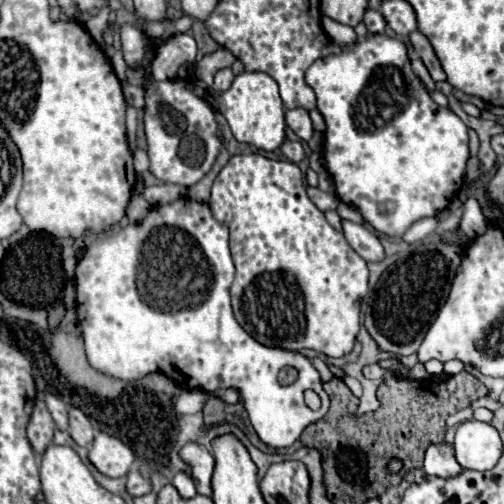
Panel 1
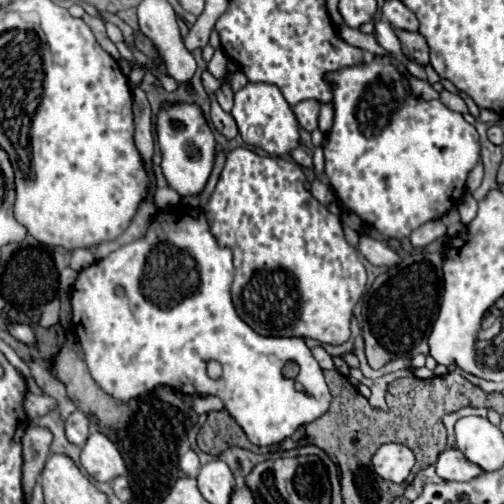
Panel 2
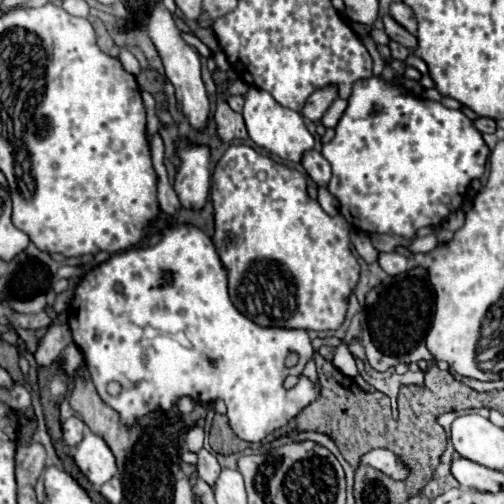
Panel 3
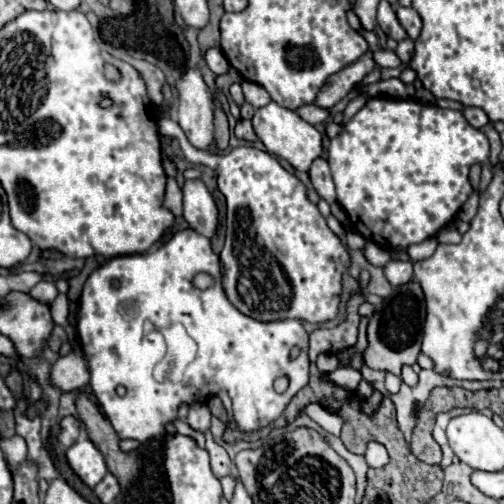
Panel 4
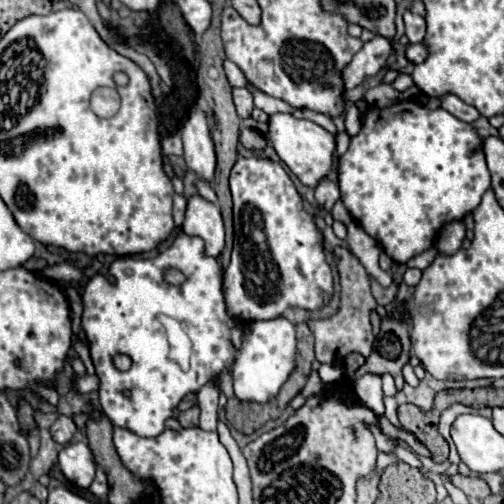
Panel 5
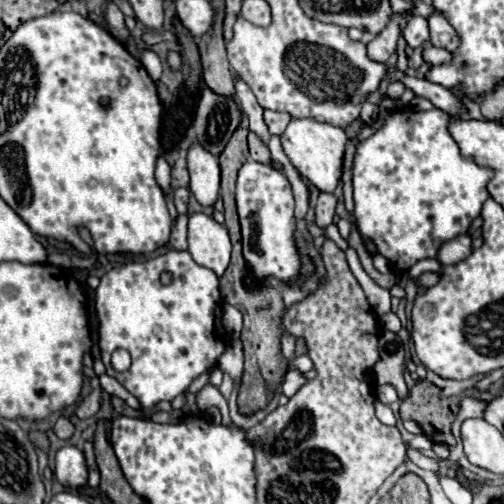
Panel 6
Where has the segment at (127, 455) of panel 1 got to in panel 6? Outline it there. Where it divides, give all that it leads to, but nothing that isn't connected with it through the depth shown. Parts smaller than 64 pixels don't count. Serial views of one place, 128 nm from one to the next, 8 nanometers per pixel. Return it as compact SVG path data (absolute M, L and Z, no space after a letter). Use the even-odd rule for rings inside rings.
M64 446L56 454L56 478L62 486L78 488L88 482L88 468L78 446Z

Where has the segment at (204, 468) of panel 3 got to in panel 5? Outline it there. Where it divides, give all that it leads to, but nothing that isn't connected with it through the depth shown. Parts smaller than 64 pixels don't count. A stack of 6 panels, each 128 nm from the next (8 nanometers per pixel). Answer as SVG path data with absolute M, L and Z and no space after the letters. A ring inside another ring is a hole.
M208 382L198 392L198 408L200 408L200 428L214 432L216 430L216 410L218 410L218 386L216 386L216 382Z

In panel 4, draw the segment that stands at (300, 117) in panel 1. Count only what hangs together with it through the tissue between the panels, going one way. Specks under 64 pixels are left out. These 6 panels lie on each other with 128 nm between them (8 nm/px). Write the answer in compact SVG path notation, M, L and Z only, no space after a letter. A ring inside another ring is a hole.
M366 52L358 62L346 66L344 70L340 70L338 74L332 74L326 84L322 86L322 90L316 96L316 106L320 108L334 108L342 98L346 98L346 94L352 92L352 88L376 66L376 62L372 60L372 54Z

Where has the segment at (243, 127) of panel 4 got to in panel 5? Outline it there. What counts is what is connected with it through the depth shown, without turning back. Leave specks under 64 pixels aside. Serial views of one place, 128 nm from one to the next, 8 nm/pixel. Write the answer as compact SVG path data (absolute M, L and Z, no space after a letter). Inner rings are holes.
M242 128L240 130L240 142L248 148L248 150L262 150L266 148L266 138L262 132L254 130L254 128Z

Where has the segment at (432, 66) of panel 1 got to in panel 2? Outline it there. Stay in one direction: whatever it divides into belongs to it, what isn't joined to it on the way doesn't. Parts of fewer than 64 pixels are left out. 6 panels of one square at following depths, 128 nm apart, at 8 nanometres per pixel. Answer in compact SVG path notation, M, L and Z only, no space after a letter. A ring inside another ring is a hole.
M396 30L396 36L400 38L404 50L422 66L430 64L430 50L428 44L424 40L424 36L420 32L406 32L406 30Z

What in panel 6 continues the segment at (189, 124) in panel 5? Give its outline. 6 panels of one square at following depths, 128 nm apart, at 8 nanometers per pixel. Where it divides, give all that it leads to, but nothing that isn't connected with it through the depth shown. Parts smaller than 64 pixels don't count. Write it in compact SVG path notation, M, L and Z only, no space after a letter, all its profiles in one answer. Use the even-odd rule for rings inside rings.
M196 136L190 138L188 148L188 170L190 170L190 190L196 200L204 206L214 206L220 192L220 166L218 158L212 156Z

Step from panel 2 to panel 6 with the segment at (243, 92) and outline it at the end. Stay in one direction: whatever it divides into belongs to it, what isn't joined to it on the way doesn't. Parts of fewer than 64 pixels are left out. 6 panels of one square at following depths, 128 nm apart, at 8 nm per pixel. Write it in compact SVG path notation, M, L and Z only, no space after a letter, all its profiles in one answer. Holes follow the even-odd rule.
M312 118L292 120L282 132L280 142L286 156L290 158L290 162L294 164L294 168L300 172L302 178L306 178L312 186L316 186L322 192L334 192L342 176L342 156L344 156L344 146L348 142L348 136L342 128Z

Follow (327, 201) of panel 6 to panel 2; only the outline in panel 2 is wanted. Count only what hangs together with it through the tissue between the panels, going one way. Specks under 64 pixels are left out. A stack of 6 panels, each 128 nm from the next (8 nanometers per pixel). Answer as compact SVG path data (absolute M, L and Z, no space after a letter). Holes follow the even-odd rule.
M300 144L300 146L296 146L292 152L290 152L290 156L294 158L294 162L298 162L300 166L304 166L304 168L312 168L312 154Z

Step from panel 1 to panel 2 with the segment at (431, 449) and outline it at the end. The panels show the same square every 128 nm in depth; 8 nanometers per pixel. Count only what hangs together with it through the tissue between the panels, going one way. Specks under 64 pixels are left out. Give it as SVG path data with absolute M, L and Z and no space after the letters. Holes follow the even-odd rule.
M448 448L438 454L436 460L436 474L442 480L454 480L454 482L468 482L474 476L482 474L482 470L464 458L464 454L458 448Z

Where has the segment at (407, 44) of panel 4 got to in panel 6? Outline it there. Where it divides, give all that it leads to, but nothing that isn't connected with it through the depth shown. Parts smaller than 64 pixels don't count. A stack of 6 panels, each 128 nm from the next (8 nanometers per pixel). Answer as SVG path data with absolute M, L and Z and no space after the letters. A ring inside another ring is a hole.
M430 46L430 48L422 50L422 60L428 64L444 64L444 62L450 62L450 58L452 58L452 54L444 48Z

